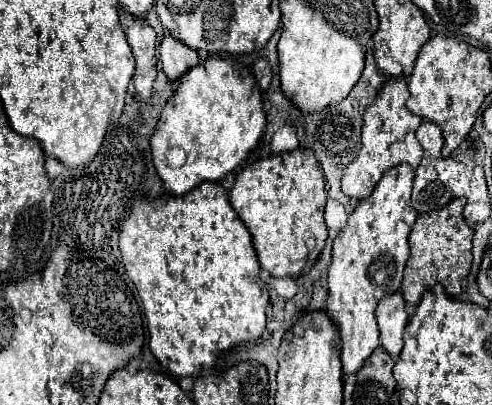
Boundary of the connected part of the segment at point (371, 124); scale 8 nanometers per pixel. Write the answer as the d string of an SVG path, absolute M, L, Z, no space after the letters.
M391 77L381 87L377 99L365 109L363 127L361 127L361 151L345 167L345 173L343 173L343 193L349 195L351 199L359 201L367 197L387 169L397 167L401 163L409 163L413 167L419 165L423 147L415 139L415 131L423 119L405 107L407 99L409 99L407 81L401 77Z

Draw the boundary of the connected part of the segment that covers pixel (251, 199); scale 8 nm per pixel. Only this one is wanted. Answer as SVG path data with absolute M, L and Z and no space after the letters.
M299 147L257 159L239 171L229 195L233 209L253 235L261 267L271 277L297 277L305 267L313 267L327 239L323 221L327 195L321 165L311 149Z

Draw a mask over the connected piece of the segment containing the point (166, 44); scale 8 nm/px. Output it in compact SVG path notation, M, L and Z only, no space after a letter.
M165 33L163 41L159 45L159 59L161 59L165 75L173 81L173 85L177 85L177 79L189 67L193 67L193 63L199 63L197 51L193 47L181 43L179 39L175 39L171 33Z

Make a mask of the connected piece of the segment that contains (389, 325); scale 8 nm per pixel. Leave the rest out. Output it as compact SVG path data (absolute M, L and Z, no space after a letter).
M395 291L387 297L383 297L377 305L375 315L377 315L377 325L379 325L379 343L395 359L401 353L403 331L405 331L405 323L409 319L401 291Z

